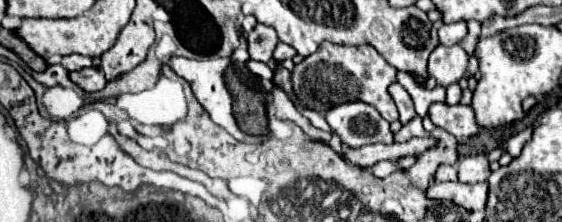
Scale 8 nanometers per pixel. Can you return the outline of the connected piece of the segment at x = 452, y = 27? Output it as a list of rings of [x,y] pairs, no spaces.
[[[453,22],[453,24],[443,24],[439,28],[439,40],[441,44],[447,44],[447,36],[465,36],[465,22]]]

